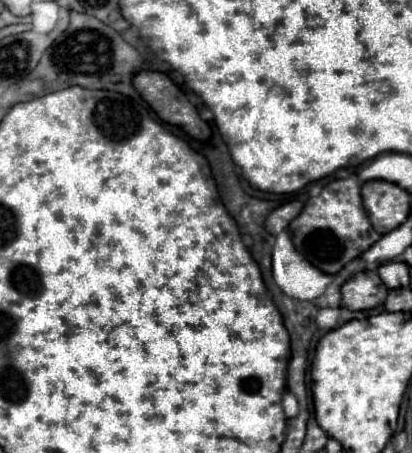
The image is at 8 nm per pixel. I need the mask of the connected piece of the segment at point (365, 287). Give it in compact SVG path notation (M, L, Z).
M360 271L342 285L342 307L350 311L374 309L386 301L388 289L376 271Z

